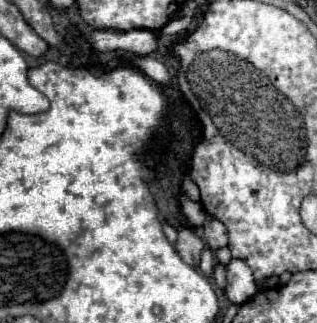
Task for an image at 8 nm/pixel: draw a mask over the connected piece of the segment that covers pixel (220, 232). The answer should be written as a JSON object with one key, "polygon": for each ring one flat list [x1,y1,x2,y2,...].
{"polygon":[[208,217,204,221,204,239,208,243,210,249,220,249,220,247,226,247,228,245,228,235,226,235,226,227,214,219,214,217]]}

